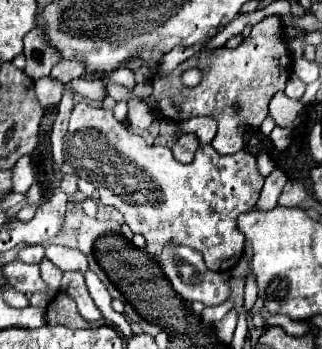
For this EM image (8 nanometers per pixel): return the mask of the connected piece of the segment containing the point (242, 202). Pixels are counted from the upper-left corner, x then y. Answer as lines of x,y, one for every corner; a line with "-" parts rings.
80,102
70,116
64,154
76,174
96,186
100,202
120,210
130,230
146,238
144,250
154,258
162,254
166,244
176,244
198,250
204,256
206,268
212,272
230,272
240,262
244,254
244,234
238,228
238,216
254,210
264,184
264,178
258,174
256,158
250,152
240,150
232,156
222,156
208,144
198,148
192,164
180,164
174,160
170,148
148,146
142,136
118,122
110,110

